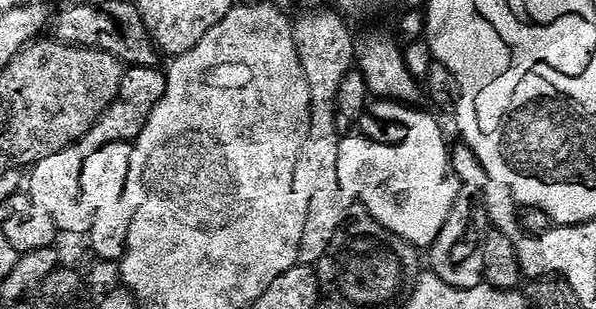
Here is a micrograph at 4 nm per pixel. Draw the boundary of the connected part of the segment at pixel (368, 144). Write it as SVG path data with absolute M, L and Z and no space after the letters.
M376 99L371 102L370 113L380 121L389 121L404 132L404 138L397 145L383 145L380 141L371 141L368 137L341 136L338 147L338 179L340 192L357 197L364 204L363 212L373 217L379 225L408 242L413 247L431 246L440 233L445 214L440 213L440 196L444 193L444 180L450 177L450 145L444 142L444 133L440 125L428 113L419 113L416 107L397 103L387 99Z

